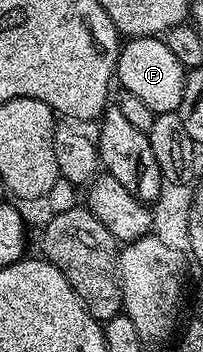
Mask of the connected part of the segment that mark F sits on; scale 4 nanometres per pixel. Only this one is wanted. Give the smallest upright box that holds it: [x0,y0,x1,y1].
[114,36,186,114]

